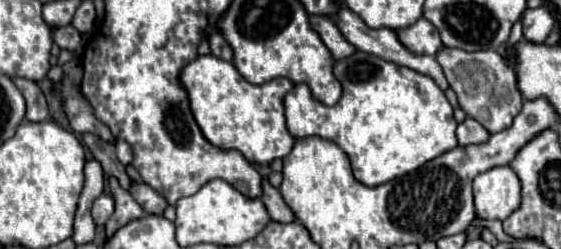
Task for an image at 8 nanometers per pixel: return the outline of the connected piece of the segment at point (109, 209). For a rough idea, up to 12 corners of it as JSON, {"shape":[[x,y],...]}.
{"shape":[[99,195],[93,201],[93,219],[97,225],[113,215],[113,197]]}

